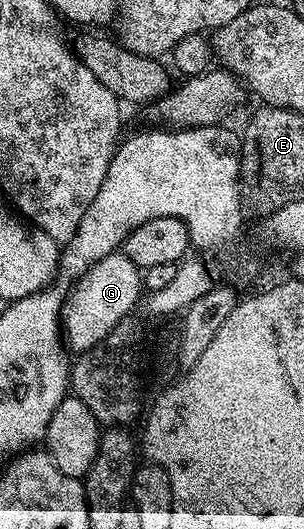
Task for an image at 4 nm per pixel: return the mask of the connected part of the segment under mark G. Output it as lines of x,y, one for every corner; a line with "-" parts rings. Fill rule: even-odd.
123,253
102,257
83,277
77,279
65,298
62,312
62,339
67,350
83,353
107,337
121,319
129,318
142,299
142,271

